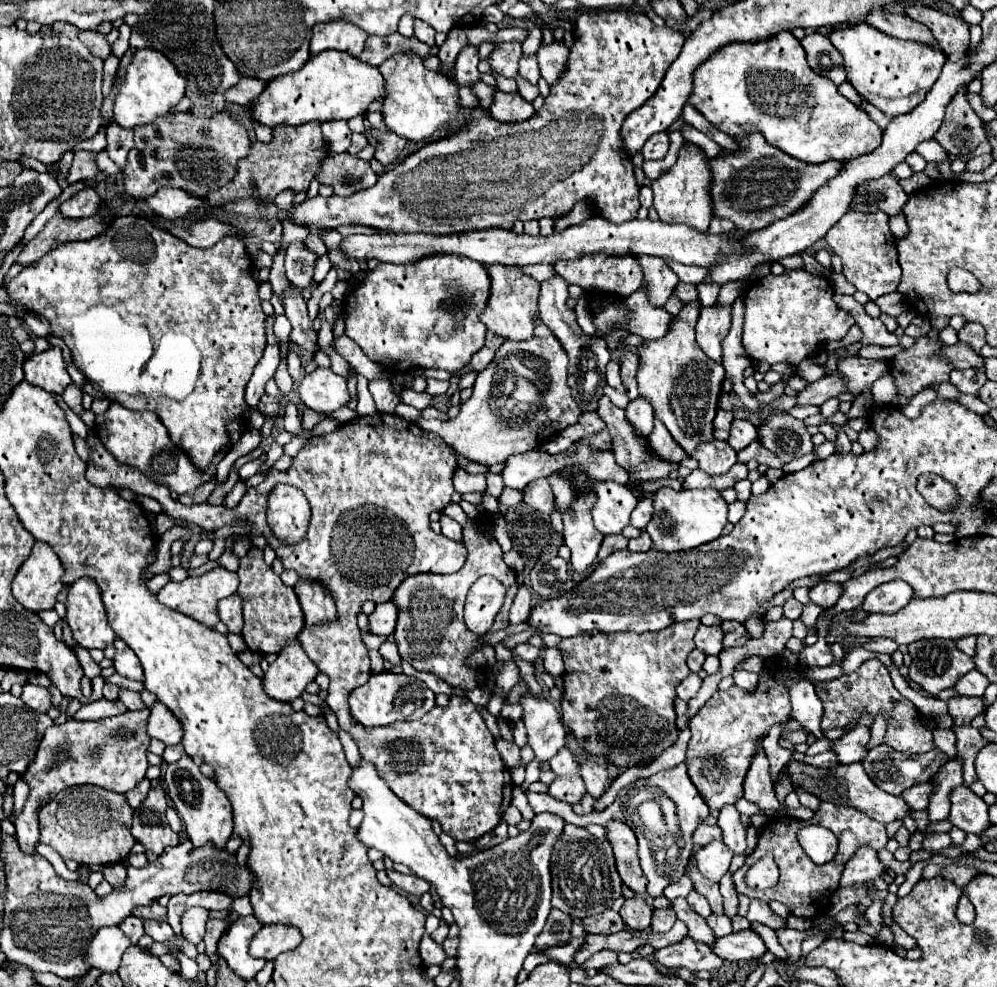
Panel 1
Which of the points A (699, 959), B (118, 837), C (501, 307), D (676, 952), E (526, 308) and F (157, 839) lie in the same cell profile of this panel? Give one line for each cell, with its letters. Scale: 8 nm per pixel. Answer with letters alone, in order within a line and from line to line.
A D
B
C E
F

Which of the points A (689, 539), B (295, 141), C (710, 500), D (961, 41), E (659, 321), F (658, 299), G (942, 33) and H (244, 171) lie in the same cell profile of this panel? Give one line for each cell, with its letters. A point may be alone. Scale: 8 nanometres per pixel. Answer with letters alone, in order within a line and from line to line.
A C
B H
D G
E
F

